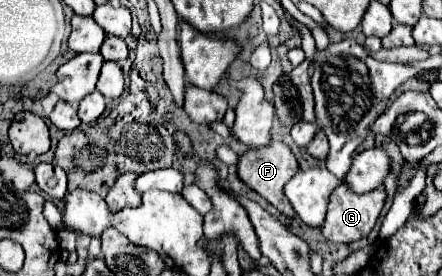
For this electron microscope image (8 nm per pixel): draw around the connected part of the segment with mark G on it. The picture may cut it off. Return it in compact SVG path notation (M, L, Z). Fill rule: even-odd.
M342 183L330 197L322 235L332 243L352 243L366 237L384 207L384 199L384 187L356 195Z

